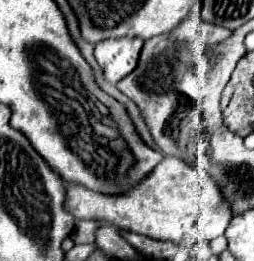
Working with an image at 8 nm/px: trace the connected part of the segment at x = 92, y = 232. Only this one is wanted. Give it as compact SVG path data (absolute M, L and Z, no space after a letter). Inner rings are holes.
M76 220L74 232L70 234L70 238L74 240L74 244L94 244L96 240L96 230L102 226L102 222L98 220Z

